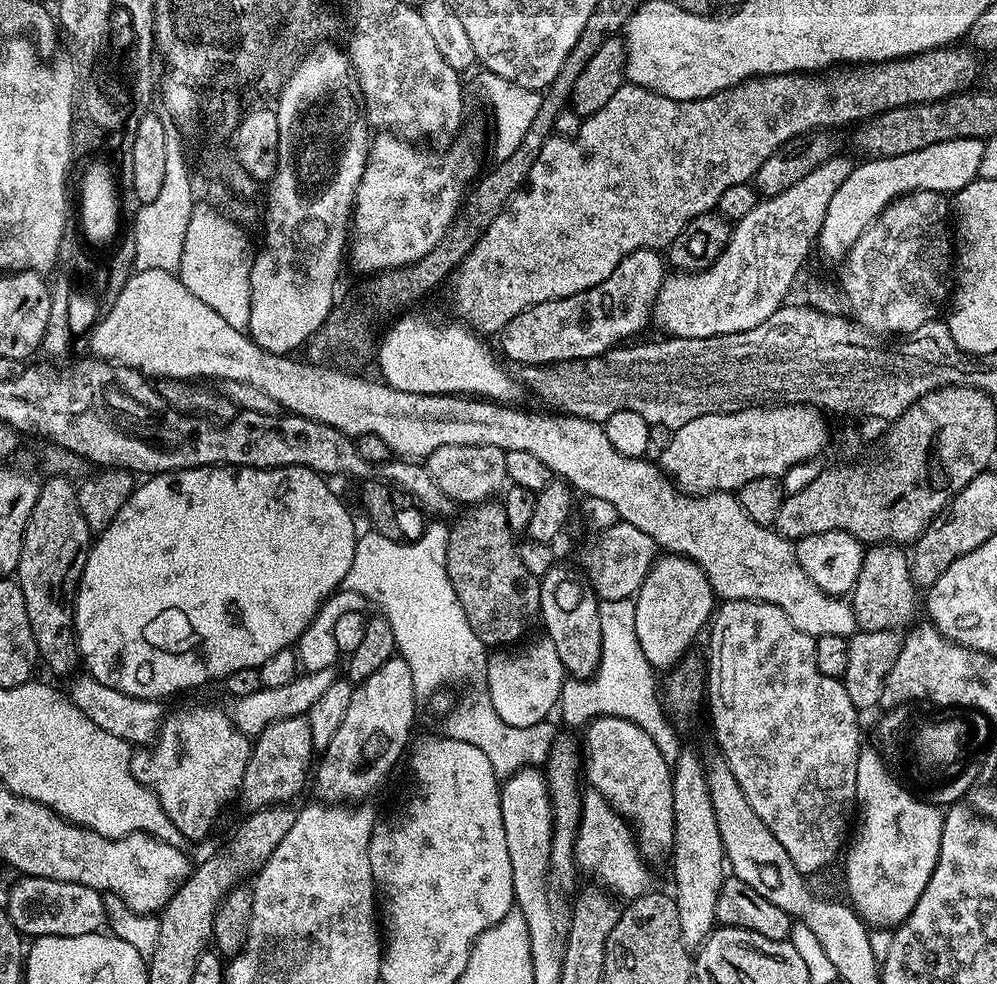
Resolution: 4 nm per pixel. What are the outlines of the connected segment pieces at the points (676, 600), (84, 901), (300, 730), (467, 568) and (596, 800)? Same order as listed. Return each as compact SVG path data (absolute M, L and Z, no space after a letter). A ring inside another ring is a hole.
M664 555L659 558L664 564L657 559L634 596L635 626L638 642L642 642L642 654L646 654L653 669L671 670L693 647L688 641L688 564L684 564L687 556L679 556L676 560L668 560Z
M21 875L19 879L11 885L6 911L16 929L25 937L77 936L98 932L105 927L107 914L103 898L90 886L51 880L45 876Z
M307 715L282 718L281 720L275 720L270 726L266 726L266 730L262 730L259 736L255 737L252 745L252 757L246 766L244 780L240 783L239 795L244 796L245 809L269 808L271 804L292 802L292 799L303 790L304 783L307 780L309 783L310 769L314 764L314 756L312 760L312 755L314 755L314 749Z
M483 502L483 503L473 503L469 507L468 513L457 522L456 525L452 524L449 534L448 542L448 572L450 580L453 583L454 590L457 591L458 598L462 602L462 607L466 610L466 616L469 618L470 626L473 627L474 634L481 639L482 643L487 646L493 646L493 644L498 644L494 646L512 646L516 643L515 640L520 640L528 632L528 627L532 623L537 623L538 617L540 615L540 582L541 577L539 575L535 576L530 569L524 565L524 560L520 557L520 552L516 549L517 537L514 535L512 527L508 525L506 520L506 510L504 509L503 503L500 502Z
M588 790L583 793L582 814L580 815L580 825L576 835L576 867L581 873L589 872L592 876L597 876L599 883L603 885L609 893L617 897L624 896L625 901L635 900L636 897L644 895L649 891L652 876L648 873L648 864L645 853L638 843L638 837L633 825L625 820L619 812L612 809L612 803L600 792Z

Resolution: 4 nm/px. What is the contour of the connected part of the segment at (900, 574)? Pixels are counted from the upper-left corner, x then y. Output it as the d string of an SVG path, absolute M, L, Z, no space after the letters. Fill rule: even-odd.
M898 544L871 545L864 553L856 585L850 593L857 629L862 632L907 629L916 612L916 591L917 585L910 575L909 553Z

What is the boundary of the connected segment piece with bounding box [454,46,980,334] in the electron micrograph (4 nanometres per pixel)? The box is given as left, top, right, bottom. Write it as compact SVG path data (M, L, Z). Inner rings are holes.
M960 47L931 48L928 52L920 52L916 56L909 56L903 60L887 60L881 64L848 66L843 70L833 71L831 74L761 76L746 80L742 84L737 84L735 88L707 96L701 100L675 100L674 98L666 98L661 92L651 92L648 88L631 82L624 83L618 90L618 94L614 94L614 98L610 98L610 102L606 102L606 106L602 106L602 110L598 110L593 116L587 117L583 121L583 128L578 136L573 138L552 134L549 137L545 145L542 146L534 166L531 166L523 187L489 222L488 227L479 234L477 244L470 250L469 256L461 262L460 267L454 273L456 308L461 312L459 315L481 334L503 333L505 326L514 318L518 318L518 314L522 314L530 306L538 306L542 302L573 296L582 290L598 286L598 282L606 282L606 278L610 278L610 274L614 274L618 262L622 262L622 258L626 258L634 250L639 248L667 249L668 245L674 242L674 238L678 238L678 234L682 234L682 230L691 220L698 218L704 212L713 211L719 205L722 194L726 190L730 190L730 186L749 183L762 164L791 140L807 136L817 130L833 130L832 128L838 127L839 124L853 123L852 125L855 125L857 122L880 116L886 110L898 110L902 106L910 106L911 104L929 104L935 100L946 100L950 96L969 91L975 85L972 83L980 76L980 60L976 57L979 55L971 47Z

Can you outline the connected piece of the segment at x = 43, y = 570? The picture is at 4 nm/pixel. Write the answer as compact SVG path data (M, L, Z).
M64 474L47 478L48 481L41 483L30 522L26 522L22 554L14 576L26 598L26 612L30 614L39 659L48 663L50 671L71 677L82 664L80 648L76 645L76 590L94 533L80 513L77 485L71 484Z

